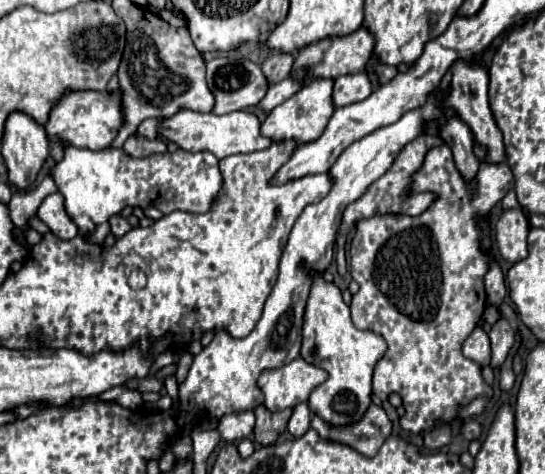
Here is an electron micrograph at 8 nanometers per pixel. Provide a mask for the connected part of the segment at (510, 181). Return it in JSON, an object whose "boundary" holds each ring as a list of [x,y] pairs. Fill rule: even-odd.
{"boundary":[[[448,145],[430,149],[422,169],[412,179],[412,191],[432,191],[440,199],[434,201],[420,217],[376,215],[364,219],[356,225],[356,237],[352,241],[350,273],[360,285],[350,303],[352,321],[358,329],[370,329],[386,339],[388,351],[374,371],[374,393],[398,393],[402,397],[406,415],[400,419],[400,425],[408,433],[428,431],[440,421],[454,421],[460,407],[480,395],[492,395],[490,385],[482,379],[480,365],[462,355],[462,343],[470,331],[476,329],[486,307],[484,275],[490,267],[490,257],[480,249],[482,231],[476,223],[476,215],[488,213],[506,195],[506,191],[514,187],[514,177],[506,163],[484,163],[484,147],[476,145],[474,153],[480,159],[480,171],[474,183],[466,183],[454,165]]]}

